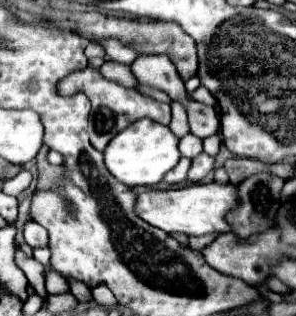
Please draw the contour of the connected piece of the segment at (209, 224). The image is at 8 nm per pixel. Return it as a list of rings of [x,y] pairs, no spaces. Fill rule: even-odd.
[[[198,183],[172,191],[146,191],[138,197],[136,213],[150,225],[184,235],[206,235],[206,233],[230,233],[232,227],[226,223],[226,213],[238,207],[238,185],[232,183]]]

